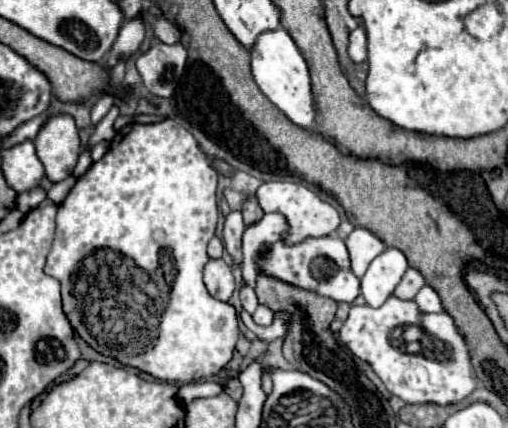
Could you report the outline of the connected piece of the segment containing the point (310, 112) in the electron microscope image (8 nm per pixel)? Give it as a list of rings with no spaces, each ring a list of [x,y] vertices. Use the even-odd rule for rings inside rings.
[[[281,27],[271,33],[261,33],[255,49],[251,51],[251,71],[253,79],[263,91],[263,95],[291,119],[295,125],[303,129],[313,129],[315,127],[315,117],[317,117],[317,107],[313,101],[311,93],[311,75],[309,75],[309,65],[301,51],[297,49],[295,41],[291,35]]]

